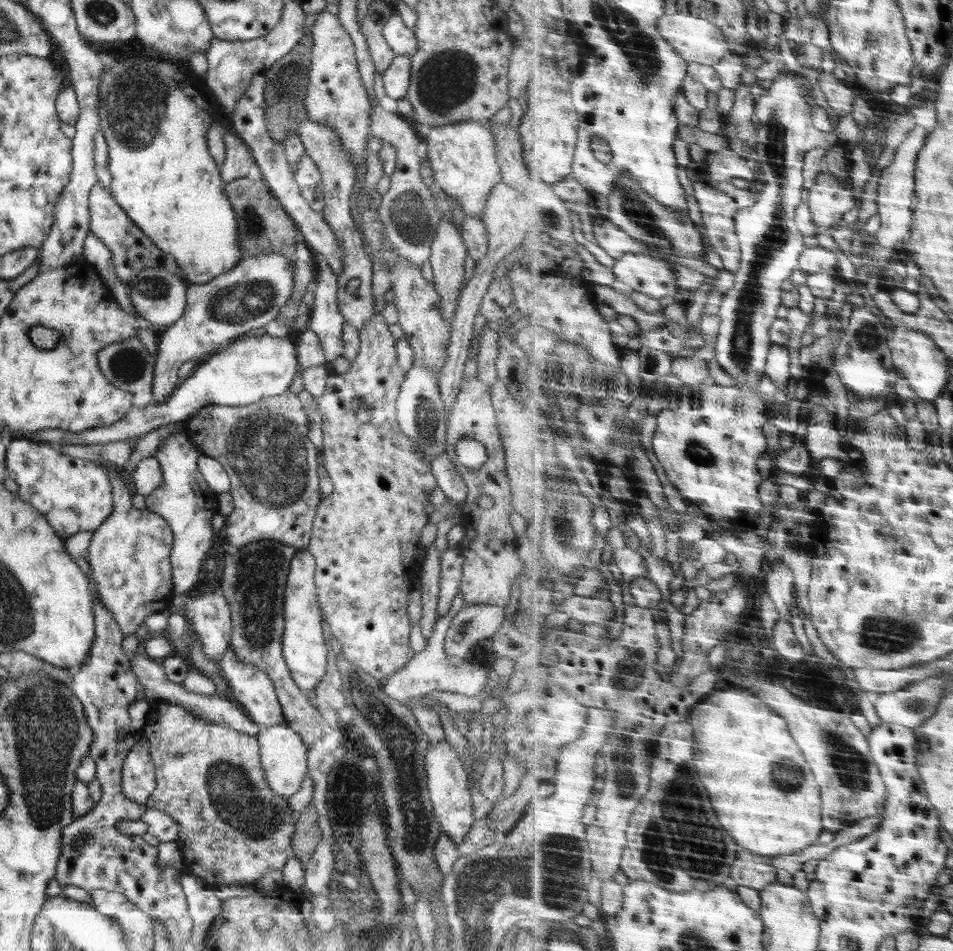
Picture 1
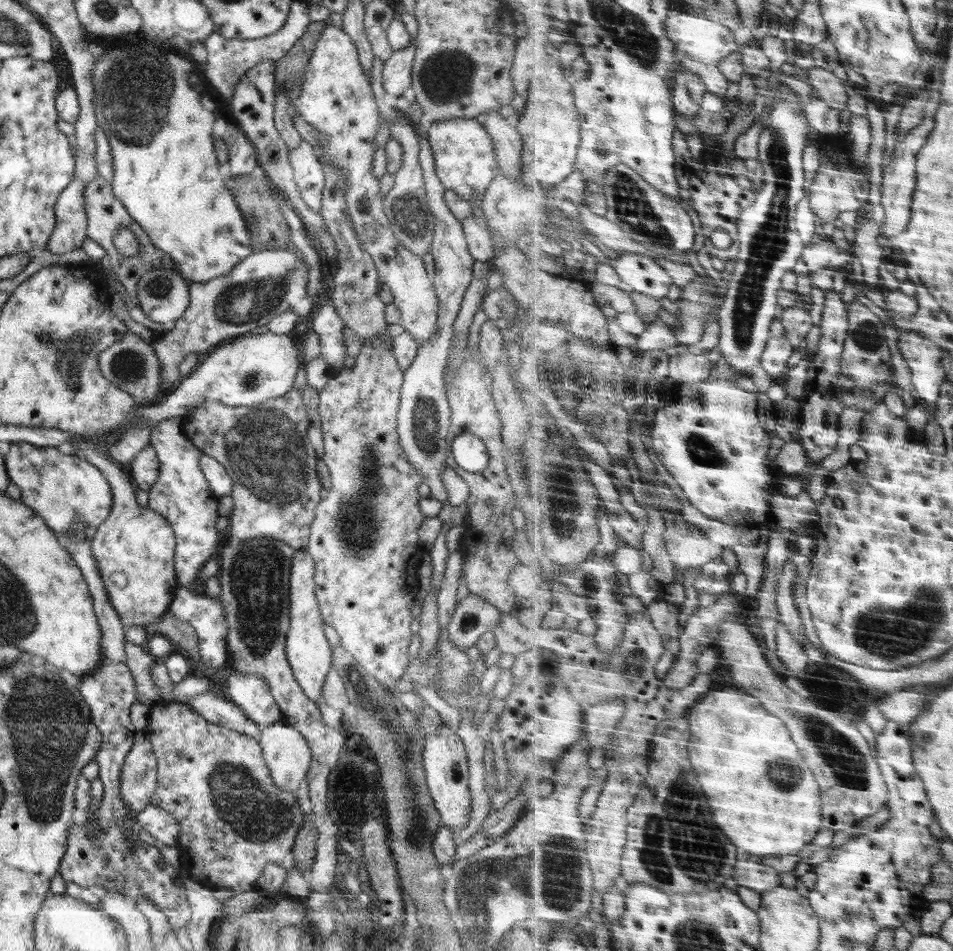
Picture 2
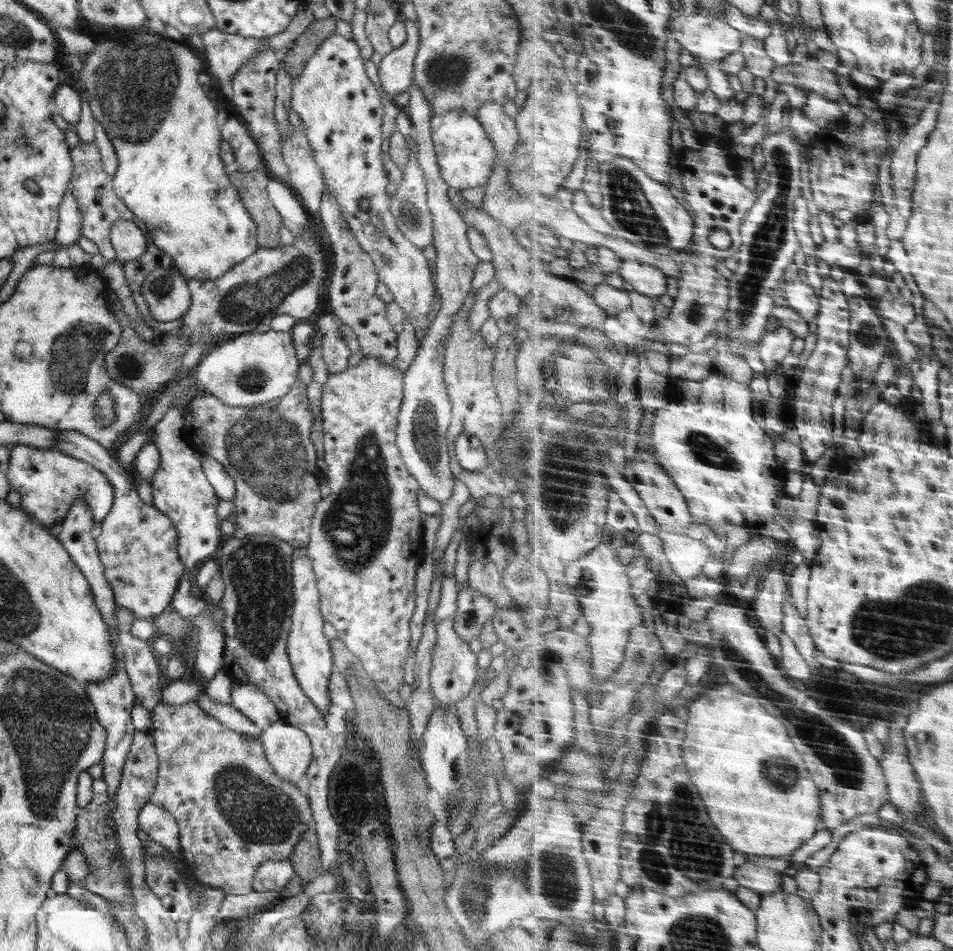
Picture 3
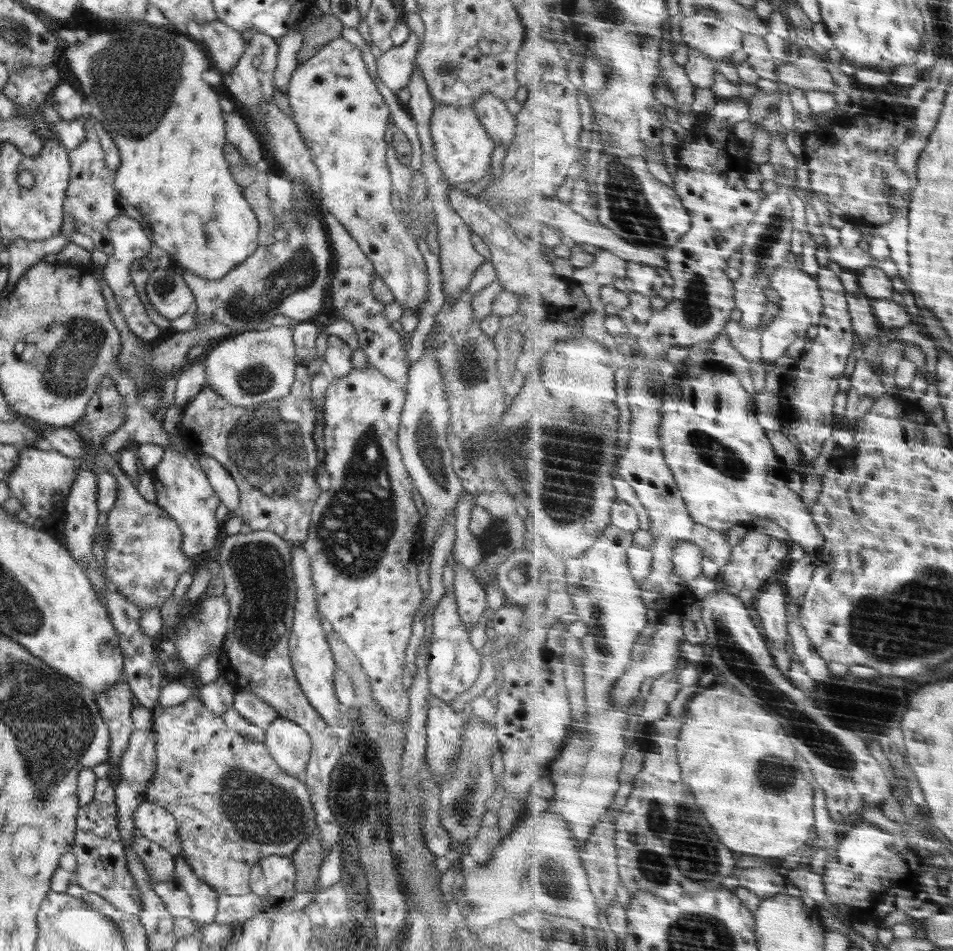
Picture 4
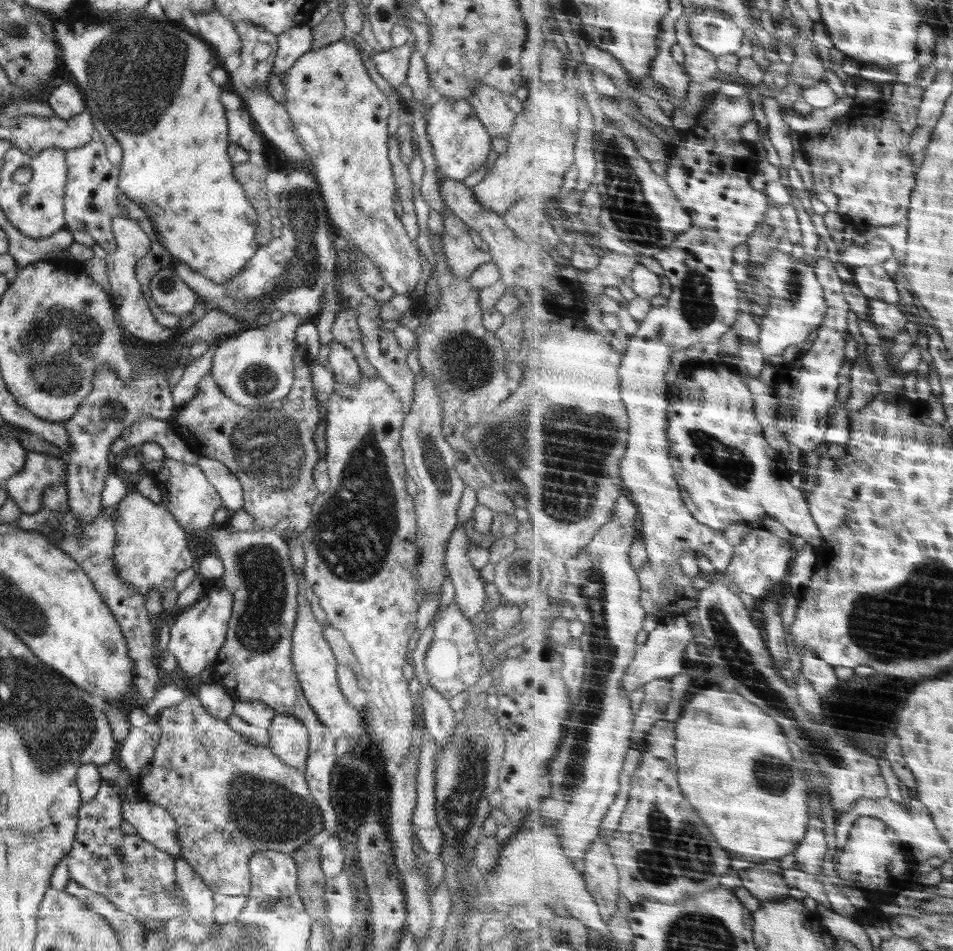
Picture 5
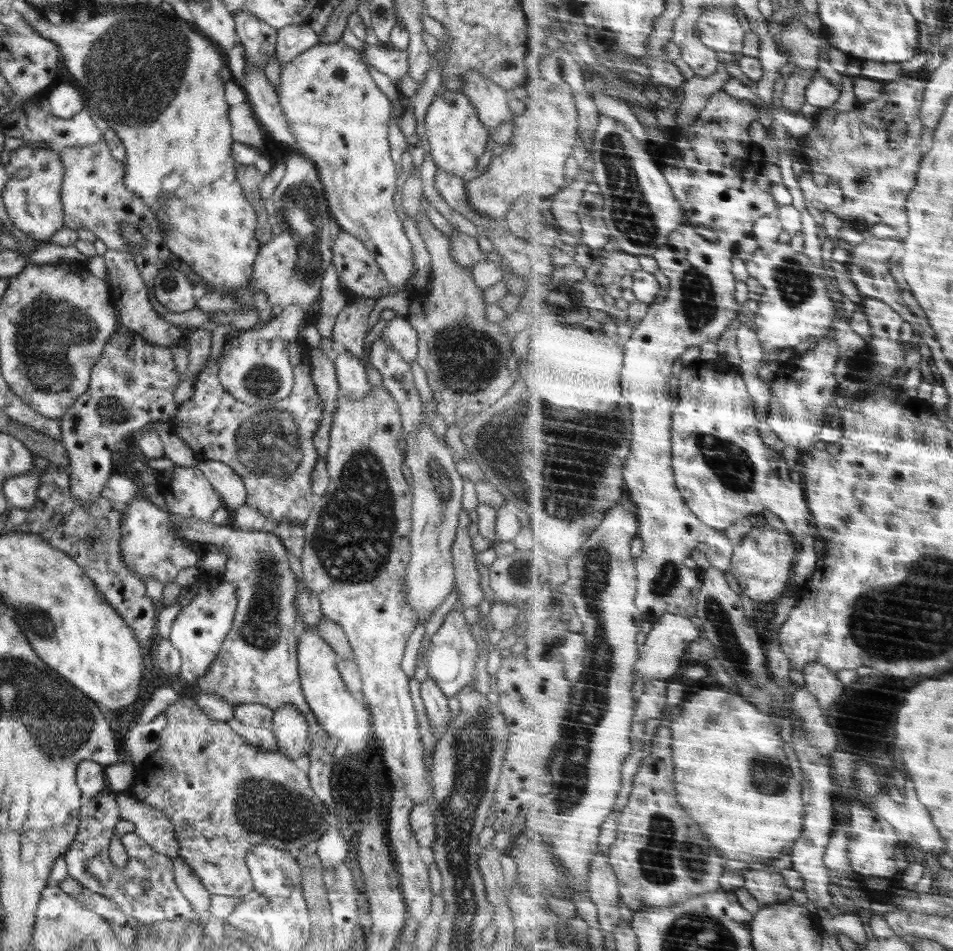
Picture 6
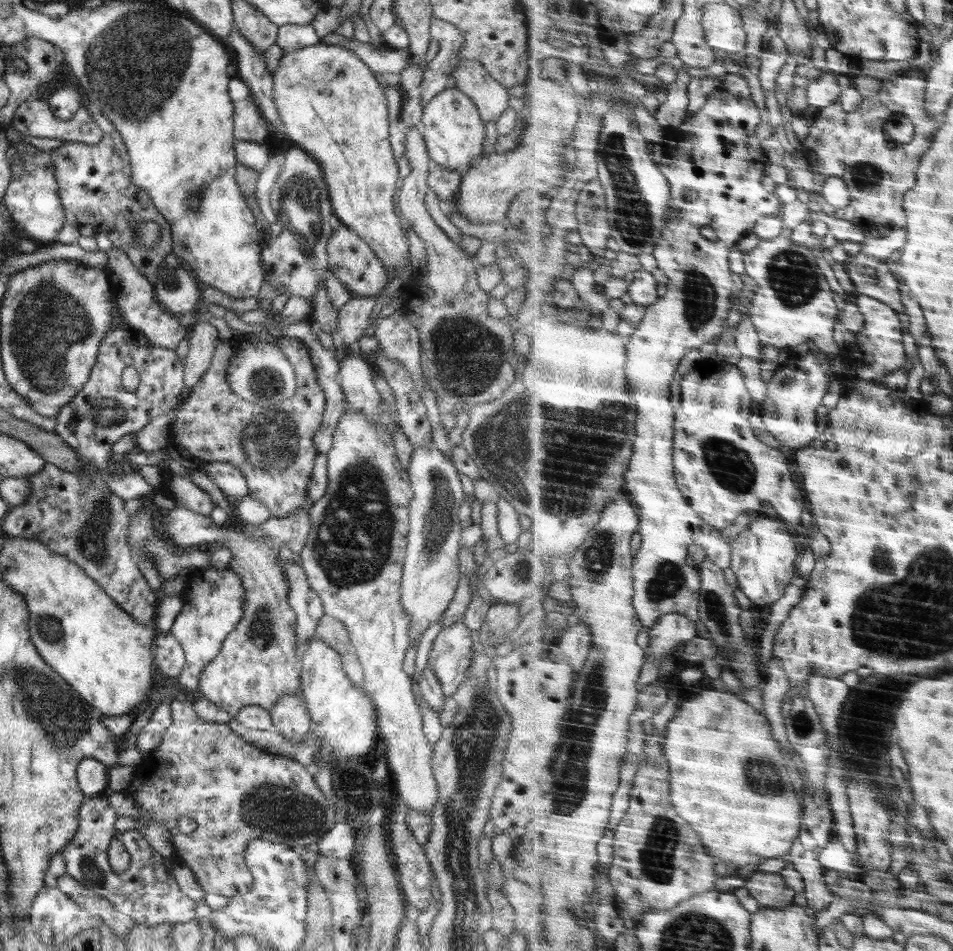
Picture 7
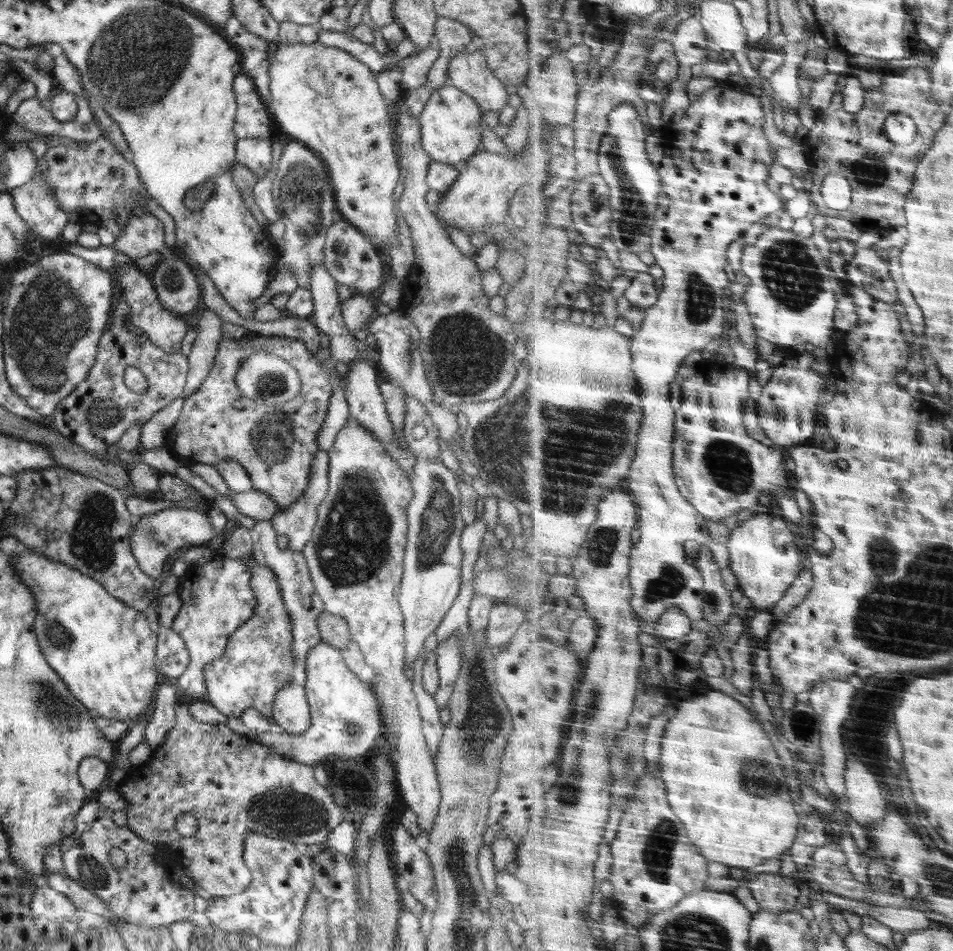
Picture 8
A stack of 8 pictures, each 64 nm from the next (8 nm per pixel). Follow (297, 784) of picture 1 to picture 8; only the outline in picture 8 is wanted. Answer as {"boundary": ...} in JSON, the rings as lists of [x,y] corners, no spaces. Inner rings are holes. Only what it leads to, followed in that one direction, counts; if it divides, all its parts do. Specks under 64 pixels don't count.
{"boundary":[[[290,681],[274,699],[272,715],[275,727],[290,734],[300,734],[311,726],[309,704],[304,687]]]}

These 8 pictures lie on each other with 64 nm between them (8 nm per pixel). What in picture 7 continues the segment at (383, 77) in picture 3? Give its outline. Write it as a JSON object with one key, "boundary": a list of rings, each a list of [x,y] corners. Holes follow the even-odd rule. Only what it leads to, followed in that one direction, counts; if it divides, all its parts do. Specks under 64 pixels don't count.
{"boundary":[[[340,32],[329,33],[321,38],[323,44],[334,44],[350,50],[372,70],[372,73],[384,74],[401,73],[408,66],[408,55],[404,50],[393,50],[386,47],[380,48],[371,42],[362,42],[346,38]]]}

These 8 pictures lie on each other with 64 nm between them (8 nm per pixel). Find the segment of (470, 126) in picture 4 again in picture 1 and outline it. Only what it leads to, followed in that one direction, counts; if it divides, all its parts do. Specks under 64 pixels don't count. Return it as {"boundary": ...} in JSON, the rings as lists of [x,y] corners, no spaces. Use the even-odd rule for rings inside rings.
{"boundary":[[[460,121],[444,124],[425,133],[423,139],[428,143],[427,161],[434,182],[457,201],[466,217],[483,219],[488,193],[502,181],[495,139],[486,123]]]}

